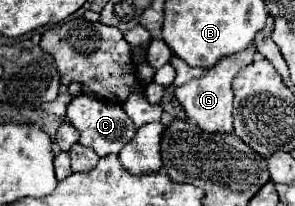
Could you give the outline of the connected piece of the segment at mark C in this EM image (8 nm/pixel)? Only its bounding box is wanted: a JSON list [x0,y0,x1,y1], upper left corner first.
[68,94,136,156]

